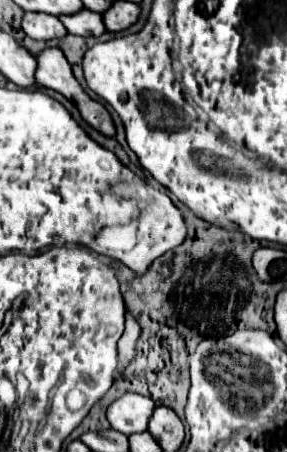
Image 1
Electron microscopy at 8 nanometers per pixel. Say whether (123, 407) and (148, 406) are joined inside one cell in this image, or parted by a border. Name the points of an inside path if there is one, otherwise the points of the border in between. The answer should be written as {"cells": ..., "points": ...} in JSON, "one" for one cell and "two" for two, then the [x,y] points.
{"cells":"one","points":[[136,412]]}

